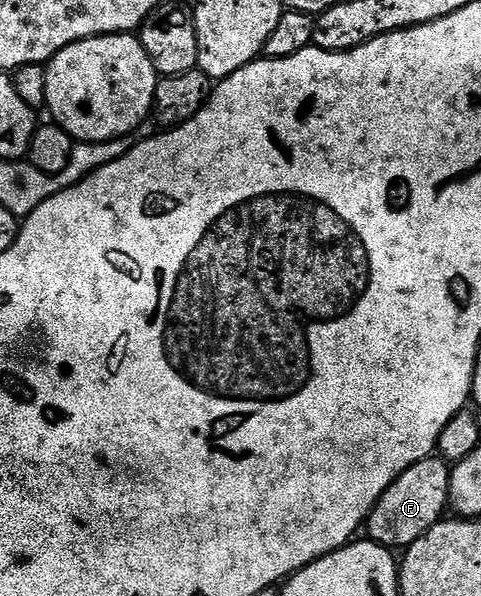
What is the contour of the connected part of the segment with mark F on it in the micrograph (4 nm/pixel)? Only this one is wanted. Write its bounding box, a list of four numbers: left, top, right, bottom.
[368,455,451,547]

